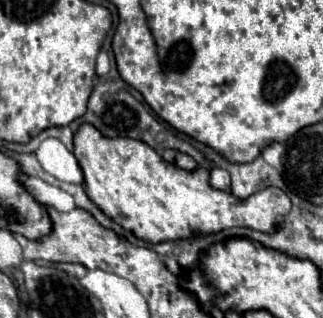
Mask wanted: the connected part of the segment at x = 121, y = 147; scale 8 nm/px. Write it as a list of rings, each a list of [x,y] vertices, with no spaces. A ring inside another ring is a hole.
[[[82,124],[74,134],[74,156],[84,172],[84,190],[86,194],[108,214],[114,222],[118,222],[124,230],[132,232],[136,238],[146,242],[164,242],[164,240],[180,240],[196,234],[220,232],[232,226],[246,226],[262,232],[272,232],[278,220],[288,214],[292,202],[280,188],[264,188],[248,200],[240,200],[226,190],[218,190],[210,186],[208,170],[198,166],[194,170],[182,170],[176,164],[166,162],[154,148],[150,148],[142,140],[134,138],[108,138],[100,134],[92,124]]]

